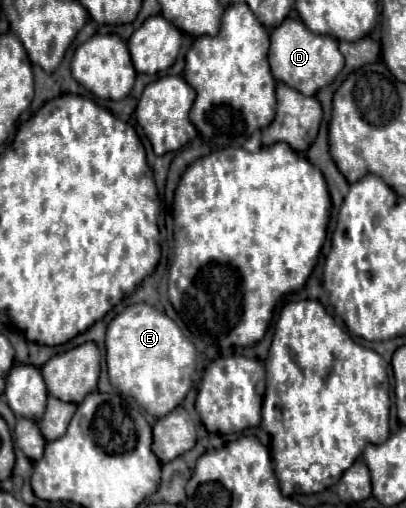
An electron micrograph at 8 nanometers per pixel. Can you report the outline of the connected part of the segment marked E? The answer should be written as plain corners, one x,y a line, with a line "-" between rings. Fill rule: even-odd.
133,304
117,314
107,328
107,368
111,384
125,396
133,398
151,416
165,416
177,408
191,388
191,370
195,372
195,346
183,336
179,326
165,314
149,304

